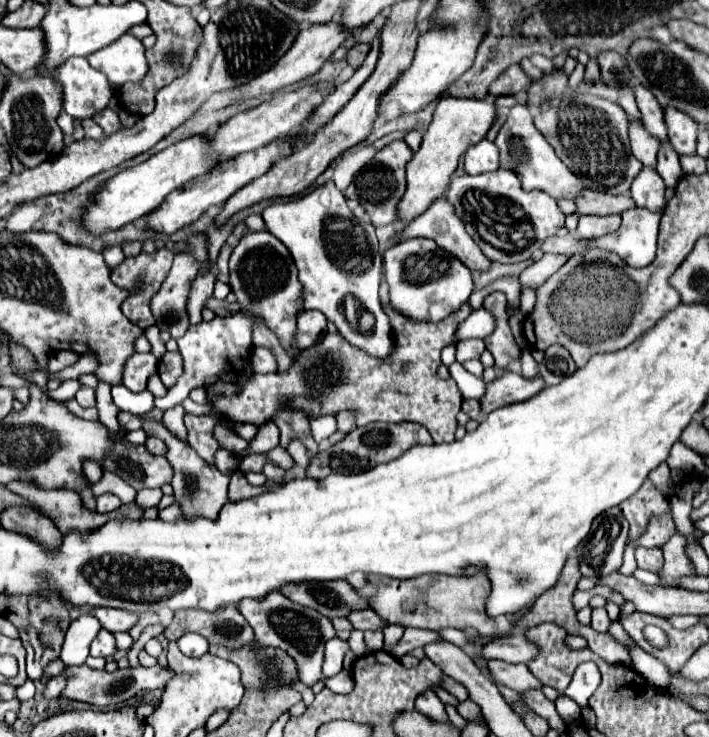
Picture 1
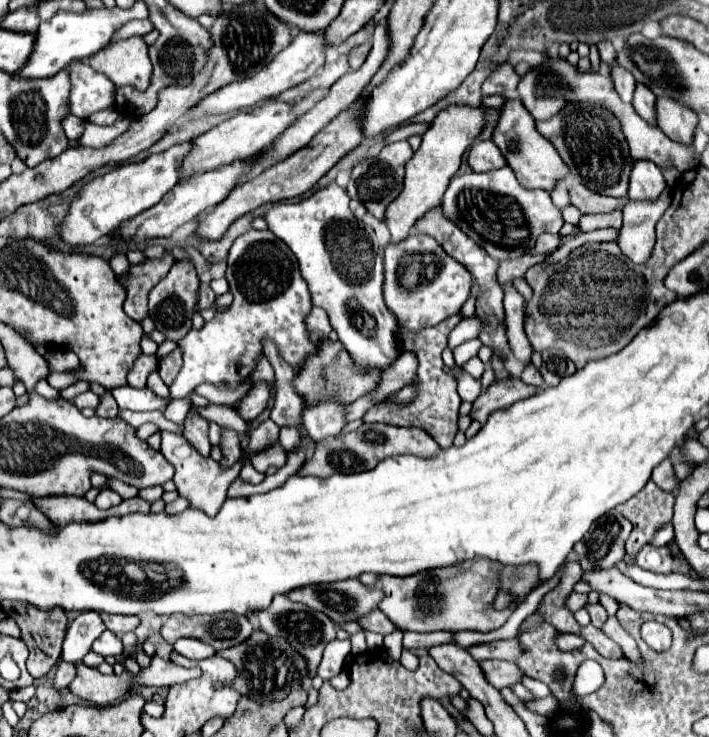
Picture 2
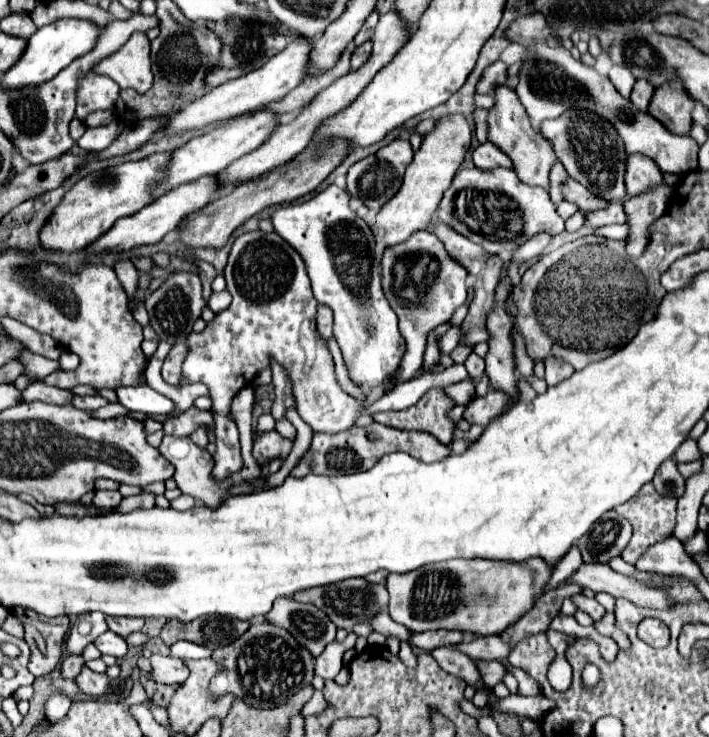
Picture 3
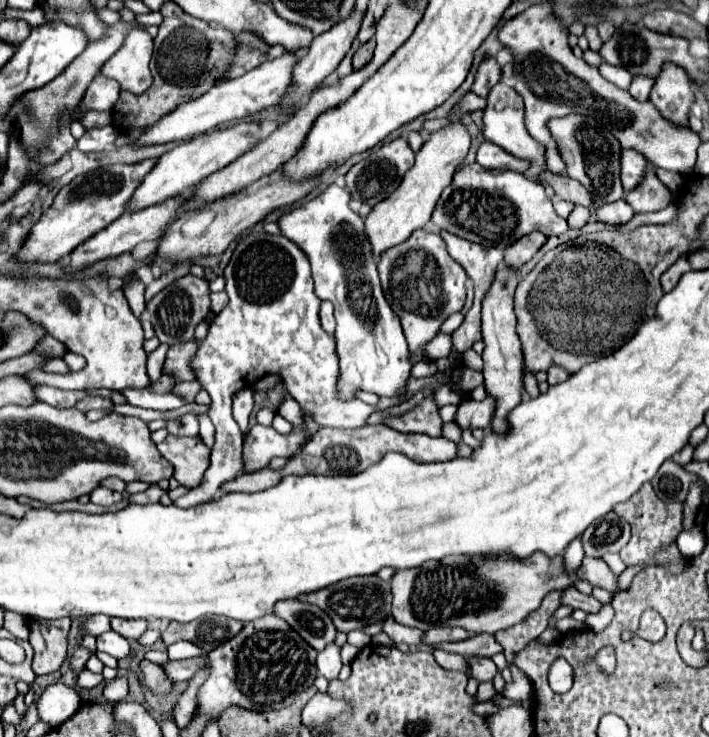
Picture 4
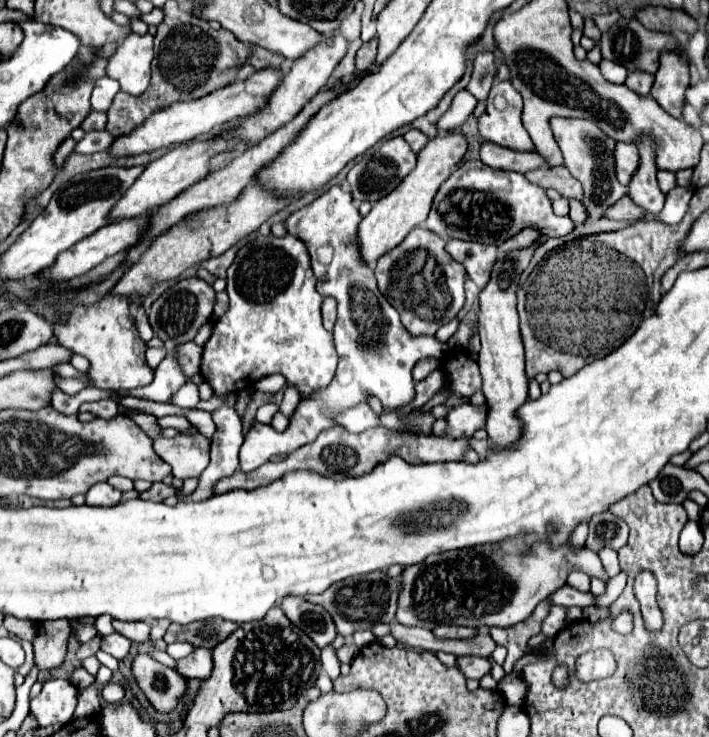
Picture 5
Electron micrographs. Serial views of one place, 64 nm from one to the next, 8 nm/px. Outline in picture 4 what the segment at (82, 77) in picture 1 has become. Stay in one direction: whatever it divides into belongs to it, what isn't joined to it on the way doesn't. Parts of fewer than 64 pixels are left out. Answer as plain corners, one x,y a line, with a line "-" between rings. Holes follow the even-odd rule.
98,74
98,76
94,76
94,80
90,82
90,86
84,94
82,112
86,112
86,110
108,112
114,108
118,96
120,96
120,84
116,84
116,80
112,80
112,78

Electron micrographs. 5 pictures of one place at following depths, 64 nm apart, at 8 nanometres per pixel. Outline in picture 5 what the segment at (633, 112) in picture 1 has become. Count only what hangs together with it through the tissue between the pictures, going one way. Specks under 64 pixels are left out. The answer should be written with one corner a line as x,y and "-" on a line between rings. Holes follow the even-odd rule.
602,60
598,66
600,66
600,70
602,70
602,66
604,66
602,74
606,76
606,80
610,80
610,82
618,82
618,84
625,83
626,72
628,72
628,70
624,70
622,64
616,64
616,62
612,62
612,60

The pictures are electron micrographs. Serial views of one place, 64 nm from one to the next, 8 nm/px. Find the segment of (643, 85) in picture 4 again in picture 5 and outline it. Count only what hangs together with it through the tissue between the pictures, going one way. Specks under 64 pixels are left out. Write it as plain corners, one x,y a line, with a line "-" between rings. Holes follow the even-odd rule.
628,72
628,80
626,86
632,88
638,94
650,94
650,88
654,84
654,74
650,72

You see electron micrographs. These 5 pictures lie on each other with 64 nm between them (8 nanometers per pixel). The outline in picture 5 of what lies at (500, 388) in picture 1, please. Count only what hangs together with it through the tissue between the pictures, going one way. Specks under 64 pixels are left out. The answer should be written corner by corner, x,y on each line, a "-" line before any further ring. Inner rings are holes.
462,404
458,408
452,408
446,416
448,420
448,426
446,426
446,432
444,436
446,438
466,438
470,440
472,434
478,430
478,428
484,428
486,424
486,406
472,406
472,404

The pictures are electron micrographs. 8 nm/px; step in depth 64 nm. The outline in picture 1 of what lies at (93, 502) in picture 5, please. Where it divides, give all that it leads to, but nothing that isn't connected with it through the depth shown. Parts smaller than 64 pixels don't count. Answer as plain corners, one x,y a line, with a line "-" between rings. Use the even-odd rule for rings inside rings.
102,494
102,496
96,498
96,510
98,510
98,512
112,512
112,510
116,510
120,504
122,504
120,498
114,496
114,494

